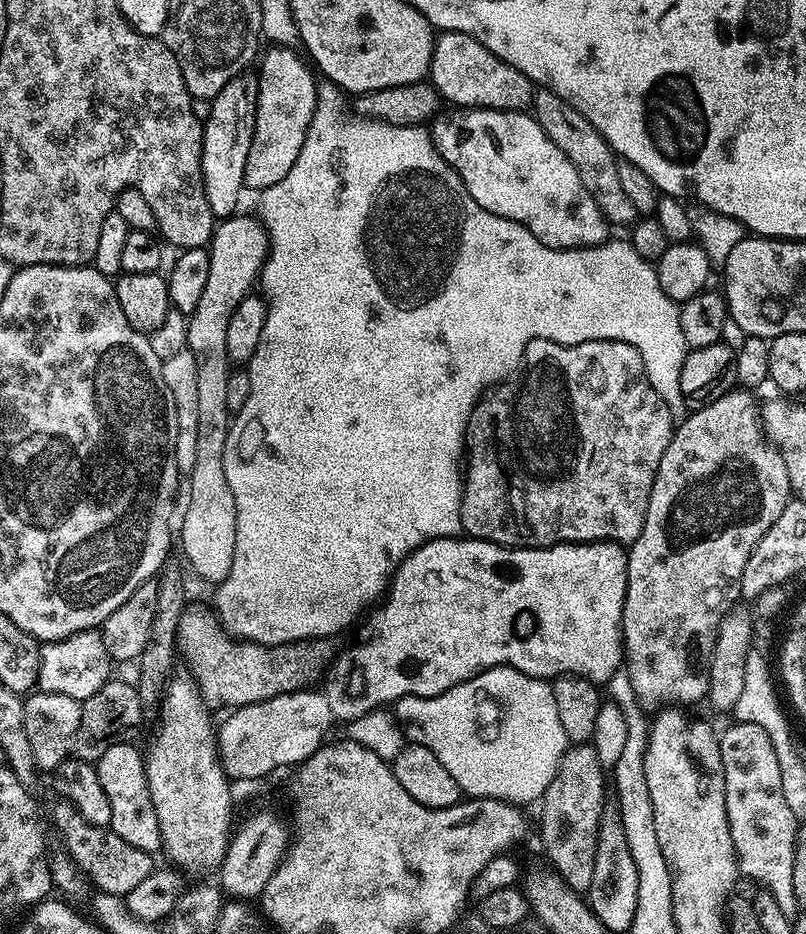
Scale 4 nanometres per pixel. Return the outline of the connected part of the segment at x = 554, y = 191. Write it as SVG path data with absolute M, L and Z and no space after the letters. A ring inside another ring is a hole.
M459 106L448 111L452 112L441 111L431 121L432 144L442 159L459 174L470 198L474 198L482 210L490 210L490 214L498 214L526 226L526 230L530 230L530 234L534 234L534 238L547 248L592 248L609 239L610 225L602 210L598 210L598 202L590 198L570 158L550 142L535 116L524 110L503 112L493 108Z

